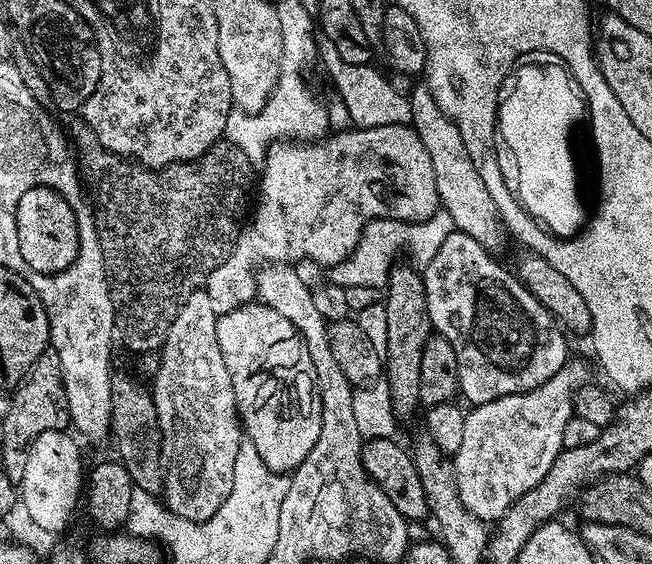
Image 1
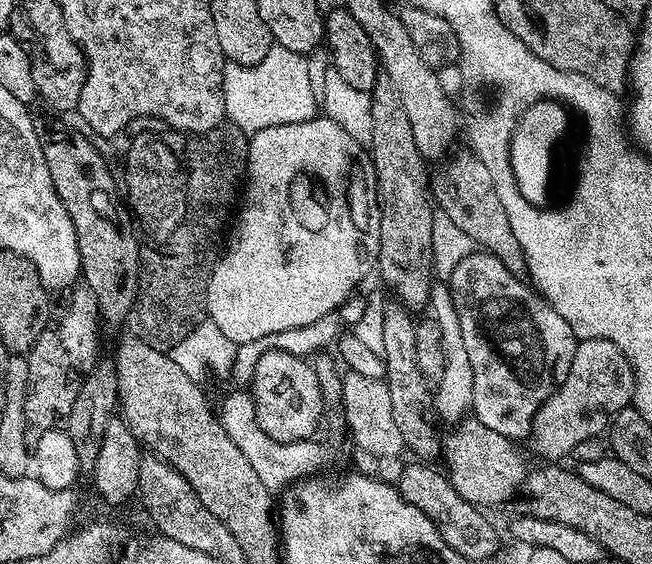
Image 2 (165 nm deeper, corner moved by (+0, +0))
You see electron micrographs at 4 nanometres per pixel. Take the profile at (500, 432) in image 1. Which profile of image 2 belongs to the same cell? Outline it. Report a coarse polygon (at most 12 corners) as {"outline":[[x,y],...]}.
{"outline":[[579,341],[570,374],[536,411],[530,441],[571,457],[632,404],[614,342]]}

